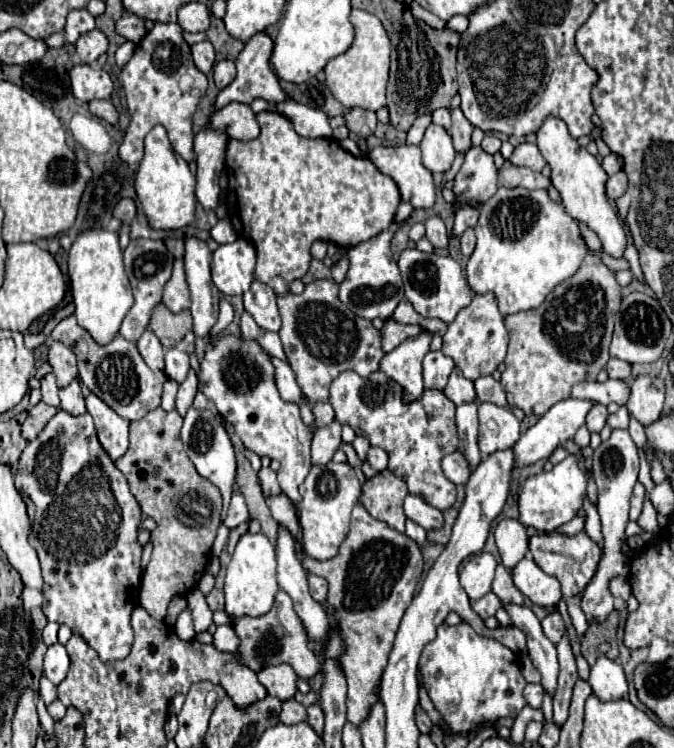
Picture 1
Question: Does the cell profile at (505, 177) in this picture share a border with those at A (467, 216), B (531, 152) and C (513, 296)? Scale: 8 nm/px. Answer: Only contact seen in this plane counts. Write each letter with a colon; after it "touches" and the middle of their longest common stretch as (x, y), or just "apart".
A: apart
B: touches (524, 166)
C: touches (523, 187)

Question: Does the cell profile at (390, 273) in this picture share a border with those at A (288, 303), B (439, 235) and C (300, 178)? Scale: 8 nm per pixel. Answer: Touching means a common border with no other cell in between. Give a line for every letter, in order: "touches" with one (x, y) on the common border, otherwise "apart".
A: touches (348, 308)
B: apart
C: touches (371, 237)

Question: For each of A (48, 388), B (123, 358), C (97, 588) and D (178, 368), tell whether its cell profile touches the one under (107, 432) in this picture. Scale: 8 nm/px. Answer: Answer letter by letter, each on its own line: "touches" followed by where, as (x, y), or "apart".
A: apart
B: touches (110, 407)
C: touches (98, 438)
D: apart

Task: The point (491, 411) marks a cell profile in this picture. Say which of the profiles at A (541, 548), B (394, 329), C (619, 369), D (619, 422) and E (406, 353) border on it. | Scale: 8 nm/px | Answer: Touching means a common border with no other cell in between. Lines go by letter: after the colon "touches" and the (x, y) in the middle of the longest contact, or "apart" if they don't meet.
A: apart
B: apart
C: apart
D: apart
E: apart

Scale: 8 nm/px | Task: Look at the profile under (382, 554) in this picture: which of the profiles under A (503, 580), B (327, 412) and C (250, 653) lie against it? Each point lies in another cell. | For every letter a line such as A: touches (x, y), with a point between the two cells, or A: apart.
A: apart
B: apart
C: touches (343, 639)

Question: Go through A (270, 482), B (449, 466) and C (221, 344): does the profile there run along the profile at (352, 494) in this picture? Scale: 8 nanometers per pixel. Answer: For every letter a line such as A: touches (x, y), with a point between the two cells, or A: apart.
A: apart
B: apart
C: touches (302, 482)

